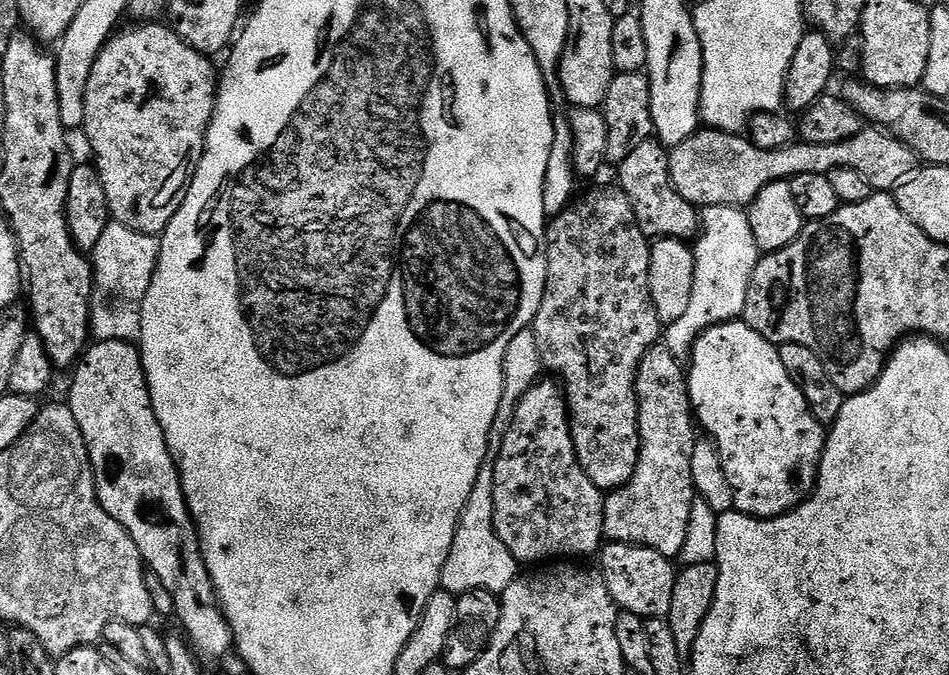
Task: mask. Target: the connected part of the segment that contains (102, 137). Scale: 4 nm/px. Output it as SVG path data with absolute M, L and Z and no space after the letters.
M144 22L139 26L132 26L129 32L117 31L98 54L85 92L85 120L82 127L83 134L88 135L88 144L92 147L91 159L98 178L102 182L102 190L106 190L108 215L115 223L130 226L130 230L138 230L142 234L160 236L166 226L178 214L184 196L188 193L188 186L192 182L192 174L200 159L204 157L204 145L208 143L208 127L212 124L212 115L216 113L216 98L218 95L218 68L211 64L205 53L194 50L171 27L164 22Z

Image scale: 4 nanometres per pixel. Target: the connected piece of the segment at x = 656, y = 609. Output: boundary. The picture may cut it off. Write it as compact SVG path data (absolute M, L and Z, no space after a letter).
M608 542L599 549L599 558L598 571L617 609L638 614L645 621L667 617L670 602L674 598L674 582L678 571L677 565L669 557L658 554L658 550L642 546Z

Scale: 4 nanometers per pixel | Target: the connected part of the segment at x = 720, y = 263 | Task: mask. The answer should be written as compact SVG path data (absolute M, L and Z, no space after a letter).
M744 208L703 209L700 212L700 233L694 251L694 294L690 294L690 306L686 314L678 318L678 322L667 325L662 336L663 347L671 350L678 358L687 357L691 353L696 340L706 329L743 317L746 290L750 290L750 278L762 259Z

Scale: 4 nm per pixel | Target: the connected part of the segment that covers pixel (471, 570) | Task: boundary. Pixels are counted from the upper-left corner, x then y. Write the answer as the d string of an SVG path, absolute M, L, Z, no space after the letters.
M492 458L482 462L478 482L474 482L474 490L460 515L458 530L454 534L454 546L450 546L450 558L446 558L446 566L442 566L440 575L440 588L445 592L459 594L470 590L486 590L502 594L518 579L517 560L496 536L492 521L495 465L495 459Z

